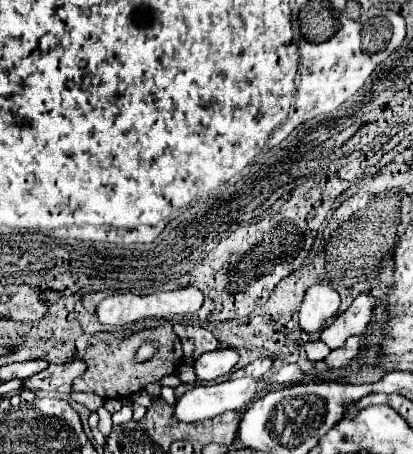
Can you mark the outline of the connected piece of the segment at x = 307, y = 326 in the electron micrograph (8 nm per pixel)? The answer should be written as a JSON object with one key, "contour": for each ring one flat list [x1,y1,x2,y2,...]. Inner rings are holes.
{"contour":[[313,285,307,289,299,309,299,325,305,333,319,333,335,317,341,305,339,293,329,285]]}

